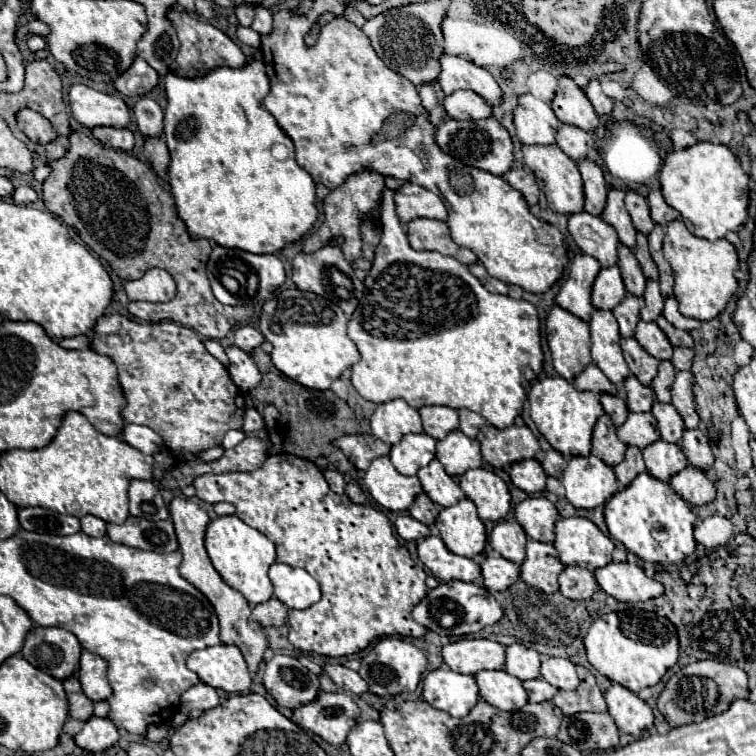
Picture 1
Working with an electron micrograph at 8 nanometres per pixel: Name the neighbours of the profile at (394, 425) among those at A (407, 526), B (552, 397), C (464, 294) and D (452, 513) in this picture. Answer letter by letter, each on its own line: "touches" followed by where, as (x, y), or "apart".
A: apart
B: apart
C: touches (400, 398)
D: apart

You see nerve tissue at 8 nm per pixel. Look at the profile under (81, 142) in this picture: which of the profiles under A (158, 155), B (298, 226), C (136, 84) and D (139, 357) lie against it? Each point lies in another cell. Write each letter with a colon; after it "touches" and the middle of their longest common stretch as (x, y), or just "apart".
A: touches (151, 167)
B: touches (185, 224)
C: apart
D: touches (169, 320)

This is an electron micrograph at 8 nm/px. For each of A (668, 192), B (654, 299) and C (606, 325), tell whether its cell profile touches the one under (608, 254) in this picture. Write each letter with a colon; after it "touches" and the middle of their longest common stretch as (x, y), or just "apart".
A: apart
B: apart
C: apart

